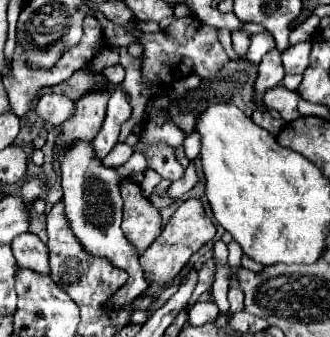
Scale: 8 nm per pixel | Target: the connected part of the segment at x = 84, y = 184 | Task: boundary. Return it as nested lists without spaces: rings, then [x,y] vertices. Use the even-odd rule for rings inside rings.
[[[73,141],[67,149],[63,149],[59,153],[59,161],[61,161],[65,215],[71,223],[73,233],[77,233],[79,241],[85,243],[85,249],[89,249],[91,255],[107,257],[115,267],[125,269],[129,273],[127,287],[121,287],[113,295],[115,303],[125,307],[125,305],[133,303],[147,289],[147,283],[143,279],[143,269],[139,265],[139,253],[127,243],[127,239],[121,231],[123,201],[119,195],[117,181],[131,173],[123,165],[119,169],[103,167],[101,161],[97,157],[93,157],[93,149],[89,149],[89,143],[83,143],[83,141]]]

